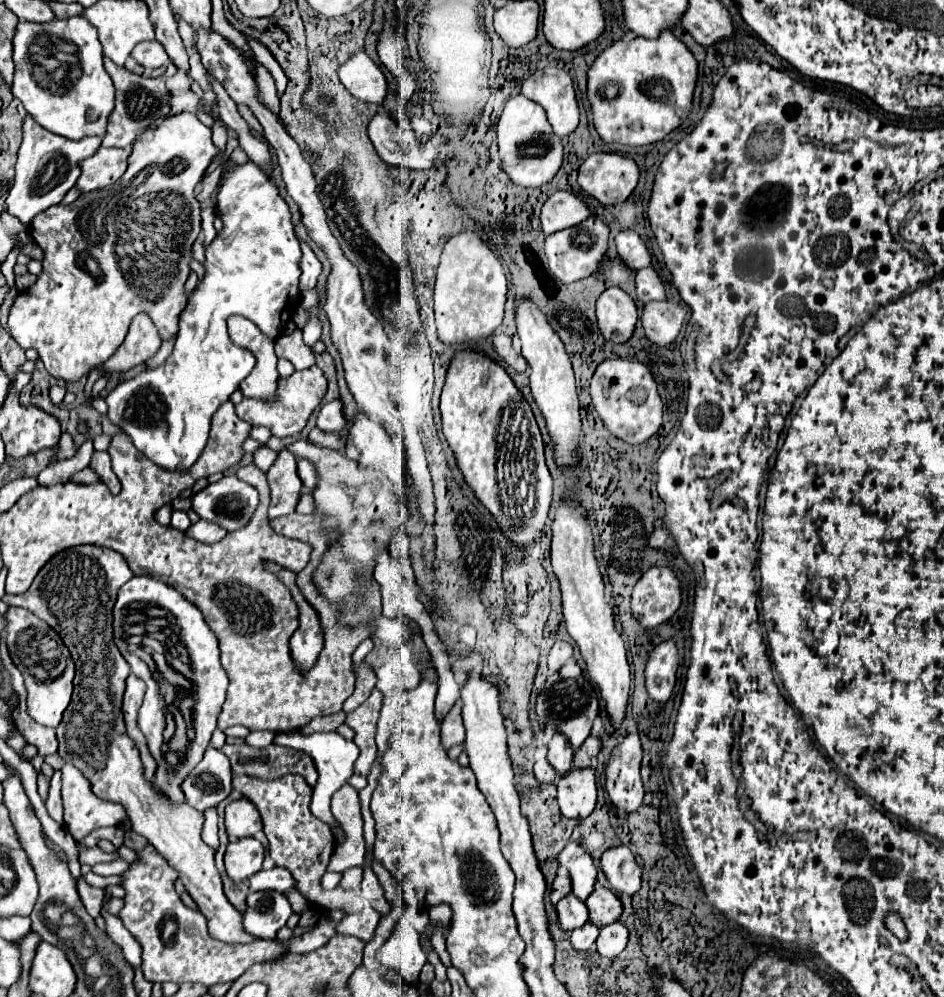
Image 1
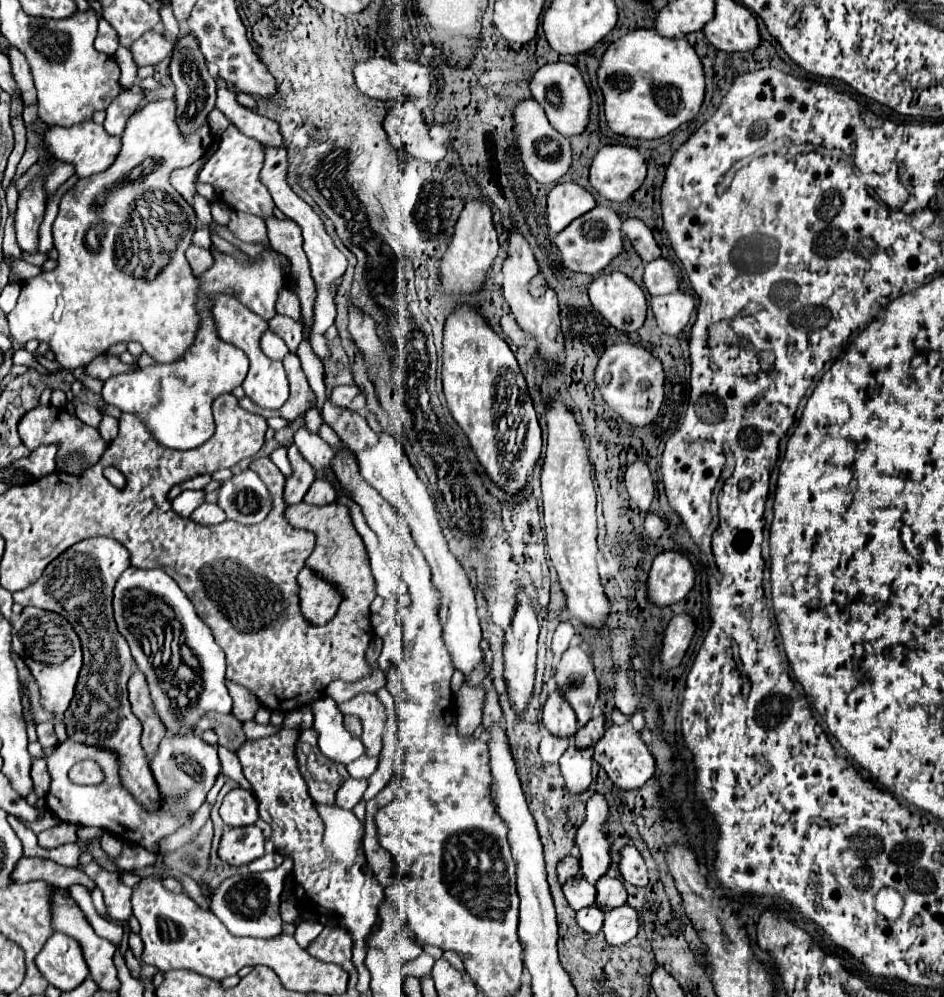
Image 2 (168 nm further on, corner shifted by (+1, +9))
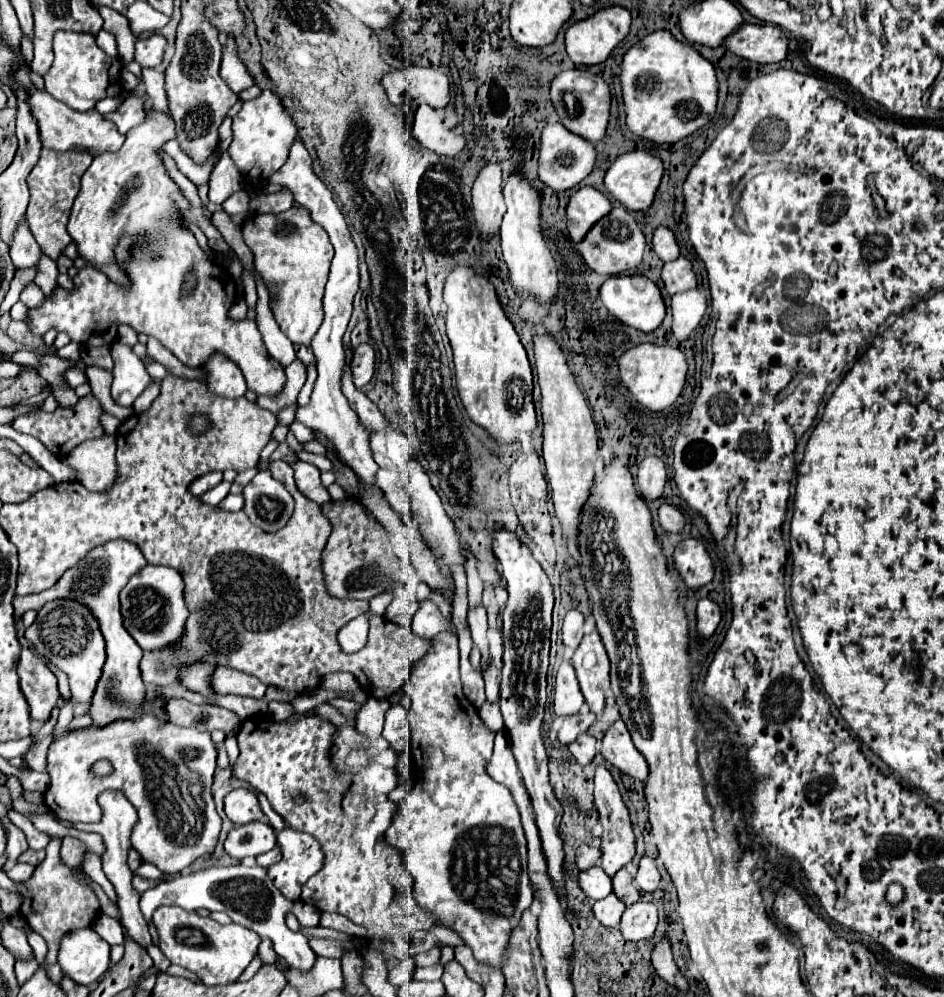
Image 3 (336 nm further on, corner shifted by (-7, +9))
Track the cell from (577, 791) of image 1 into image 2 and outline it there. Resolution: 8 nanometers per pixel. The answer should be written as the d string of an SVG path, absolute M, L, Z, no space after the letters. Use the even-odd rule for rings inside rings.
M568 747L566 753L560 757L560 769L566 779L566 789L570 795L580 795L590 787L592 783L590 767L592 767L592 749Z

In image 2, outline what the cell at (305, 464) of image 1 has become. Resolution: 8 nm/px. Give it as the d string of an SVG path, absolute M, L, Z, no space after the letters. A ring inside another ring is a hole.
M300 427L294 433L294 445L298 447L298 451L306 457L308 463L312 463L312 467L316 469L316 477L322 479L322 469L330 467L330 459L332 459L332 447L320 439L320 435L306 431L306 427Z

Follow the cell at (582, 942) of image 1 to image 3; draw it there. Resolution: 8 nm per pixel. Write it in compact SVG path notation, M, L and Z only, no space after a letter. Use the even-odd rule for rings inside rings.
M610 893L610 897L606 897L602 901L596 901L592 909L594 909L594 917L604 927L614 927L614 925L618 925L620 917L622 917L622 913L626 909L626 905L614 893Z

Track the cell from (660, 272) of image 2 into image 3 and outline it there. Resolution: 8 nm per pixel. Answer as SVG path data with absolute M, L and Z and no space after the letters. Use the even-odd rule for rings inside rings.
M678 257L670 263L664 263L662 267L662 281L668 291L668 295L674 295L678 291L688 291L696 287L696 275L692 271L692 265L688 259Z

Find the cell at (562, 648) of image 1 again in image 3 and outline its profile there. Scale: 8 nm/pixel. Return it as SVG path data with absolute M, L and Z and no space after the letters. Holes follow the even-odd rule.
M576 609L568 611L564 617L564 625L562 625L562 635L564 635L564 645L568 649L576 649L582 641L582 627L584 627L584 615Z

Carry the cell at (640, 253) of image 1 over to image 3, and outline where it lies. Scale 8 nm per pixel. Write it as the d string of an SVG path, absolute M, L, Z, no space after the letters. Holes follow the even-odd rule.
M658 227L654 229L654 237L652 237L652 249L654 253L662 259L662 261L674 261L680 257L680 247L674 239L674 233L666 227Z

